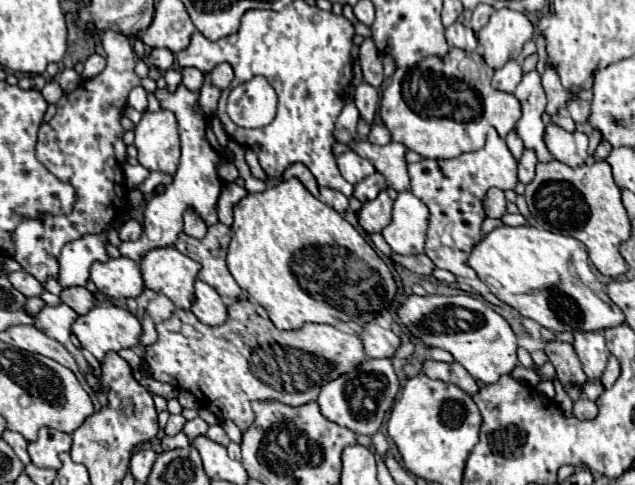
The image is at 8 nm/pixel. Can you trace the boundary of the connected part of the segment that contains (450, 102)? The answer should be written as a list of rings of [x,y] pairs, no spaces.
[[[450,48],[444,58],[428,56],[420,64],[412,68],[396,68],[390,76],[390,84],[382,92],[380,100],[380,118],[384,126],[390,130],[394,142],[404,144],[408,150],[418,152],[424,158],[454,158],[462,152],[478,150],[486,142],[486,130],[498,118],[502,124],[500,136],[506,134],[516,126],[520,118],[520,102],[512,94],[502,94],[490,86],[492,70],[486,66],[484,58],[478,52],[466,52],[460,48]]]

